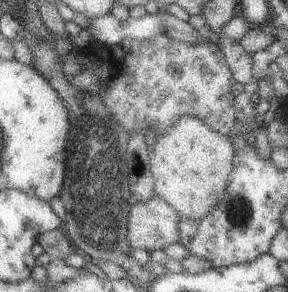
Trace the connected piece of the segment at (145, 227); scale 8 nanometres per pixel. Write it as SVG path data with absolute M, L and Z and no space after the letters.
M155 194L144 203L136 202L129 208L127 217L129 248L149 252L177 243L179 219L178 212Z

